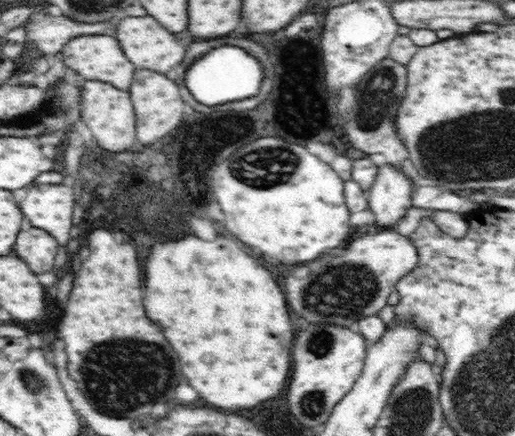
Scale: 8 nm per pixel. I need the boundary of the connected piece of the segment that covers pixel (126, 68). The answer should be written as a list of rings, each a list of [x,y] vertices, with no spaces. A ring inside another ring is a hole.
[[[84,35],[71,38],[60,53],[66,66],[70,66],[88,81],[107,82],[118,90],[129,90],[135,76],[135,66],[128,61],[119,40],[109,35]]]

